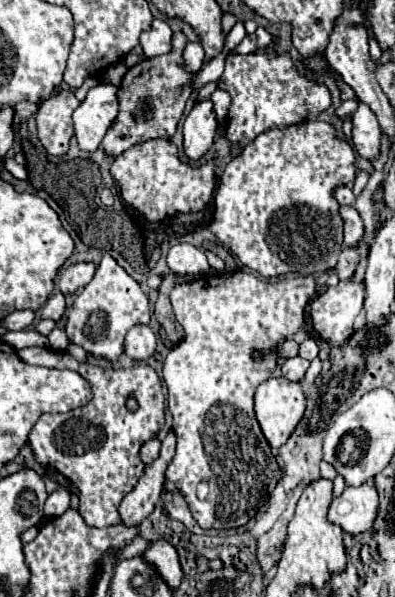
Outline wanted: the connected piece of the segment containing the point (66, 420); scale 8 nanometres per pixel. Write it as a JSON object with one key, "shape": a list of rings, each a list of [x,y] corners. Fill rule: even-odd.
{"shape":[[[36,346],[18,350],[18,356],[20,356],[20,360],[24,360],[26,364],[32,364],[32,366],[58,368],[58,370],[66,368],[66,370],[82,372],[82,376],[90,382],[92,394],[94,394],[92,402],[88,402],[82,408],[70,410],[66,414],[42,414],[30,432],[30,446],[32,446],[32,452],[40,464],[54,466],[60,474],[64,474],[68,480],[72,480],[76,484],[76,488],[80,492],[78,512],[88,526],[106,528],[106,526],[120,524],[122,522],[120,512],[118,512],[120,502],[136,486],[138,478],[144,472],[144,464],[138,454],[140,446],[144,442],[148,442],[150,438],[154,438],[160,432],[160,428],[164,426],[164,394],[162,394],[160,376],[146,362],[136,362],[132,368],[118,368],[118,370],[116,368],[102,368],[102,366],[94,366],[88,362],[78,362],[68,352],[54,352],[50,348],[36,348]],[[130,394],[134,394],[140,404],[140,408],[136,412],[126,410],[126,398]]]}

